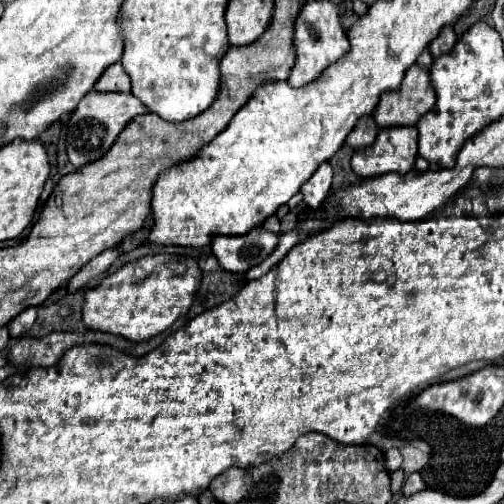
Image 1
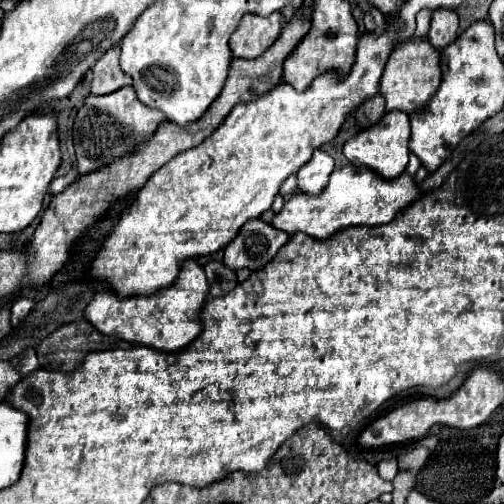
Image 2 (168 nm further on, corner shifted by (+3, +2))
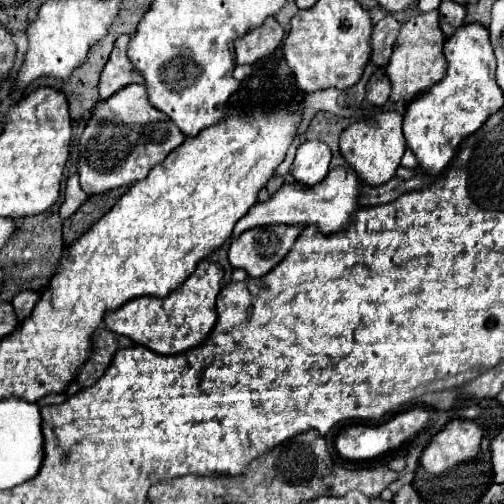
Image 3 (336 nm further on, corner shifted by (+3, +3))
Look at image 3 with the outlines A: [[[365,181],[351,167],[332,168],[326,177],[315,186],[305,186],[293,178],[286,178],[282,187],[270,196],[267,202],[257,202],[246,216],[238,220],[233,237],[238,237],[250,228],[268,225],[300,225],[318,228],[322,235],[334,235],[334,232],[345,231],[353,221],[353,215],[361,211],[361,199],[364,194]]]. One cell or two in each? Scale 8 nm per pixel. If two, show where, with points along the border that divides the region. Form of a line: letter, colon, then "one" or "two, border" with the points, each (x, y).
A: one

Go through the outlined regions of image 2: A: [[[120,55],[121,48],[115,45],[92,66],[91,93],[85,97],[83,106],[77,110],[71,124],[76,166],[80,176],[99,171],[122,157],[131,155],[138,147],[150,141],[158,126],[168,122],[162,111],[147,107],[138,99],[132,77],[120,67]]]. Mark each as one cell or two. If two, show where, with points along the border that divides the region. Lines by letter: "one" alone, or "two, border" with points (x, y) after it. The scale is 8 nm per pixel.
A: two, border (132, 86), (122, 86), (107, 94), (90, 94)

